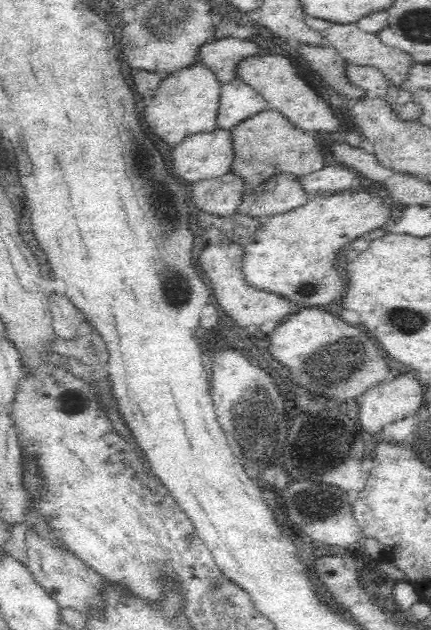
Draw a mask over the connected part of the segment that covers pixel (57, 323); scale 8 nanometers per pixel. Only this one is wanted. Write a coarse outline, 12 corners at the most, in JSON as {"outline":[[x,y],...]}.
{"outline":[[49,290],[54,334],[75,338],[78,310],[68,296]]}

